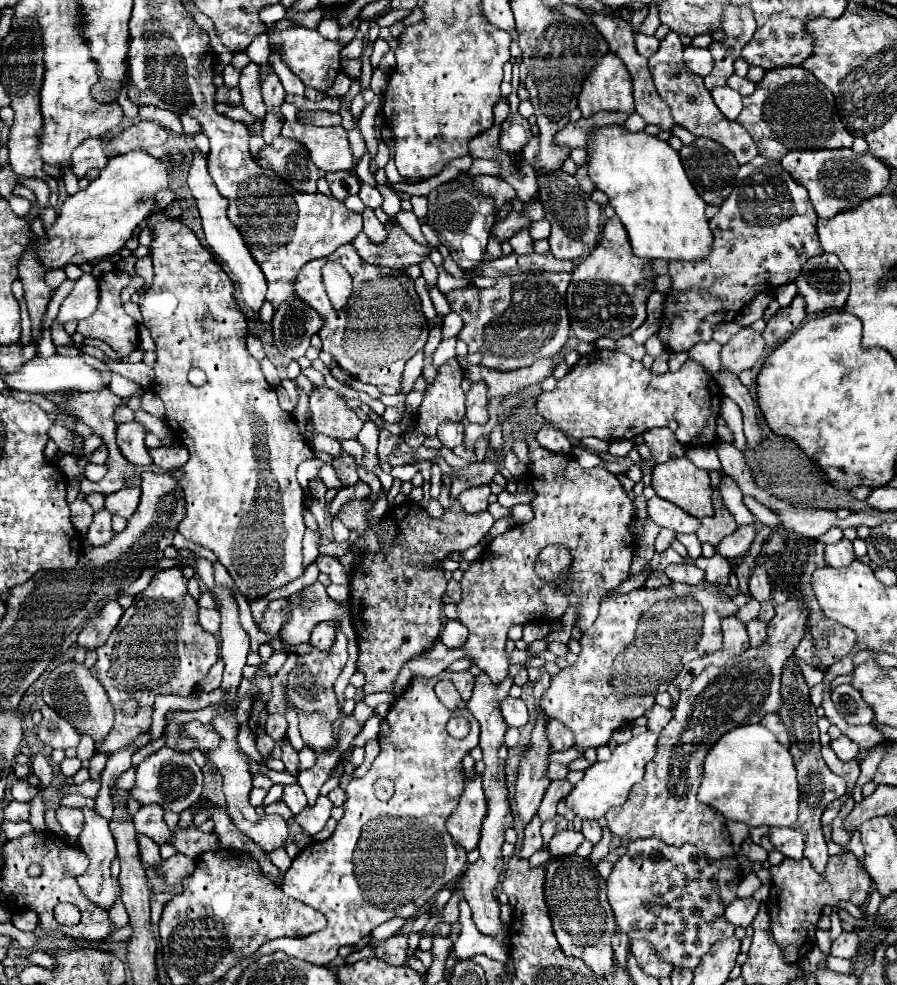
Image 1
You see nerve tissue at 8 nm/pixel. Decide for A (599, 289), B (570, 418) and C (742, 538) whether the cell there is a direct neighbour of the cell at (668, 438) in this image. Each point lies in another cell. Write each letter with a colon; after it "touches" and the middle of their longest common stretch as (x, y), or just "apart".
A: apart
B: touches (654, 428)
C: apart

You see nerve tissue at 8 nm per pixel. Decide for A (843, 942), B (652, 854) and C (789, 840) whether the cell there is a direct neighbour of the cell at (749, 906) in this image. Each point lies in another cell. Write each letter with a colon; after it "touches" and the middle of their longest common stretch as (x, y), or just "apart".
A: apart
B: touches (724, 913)
C: apart

